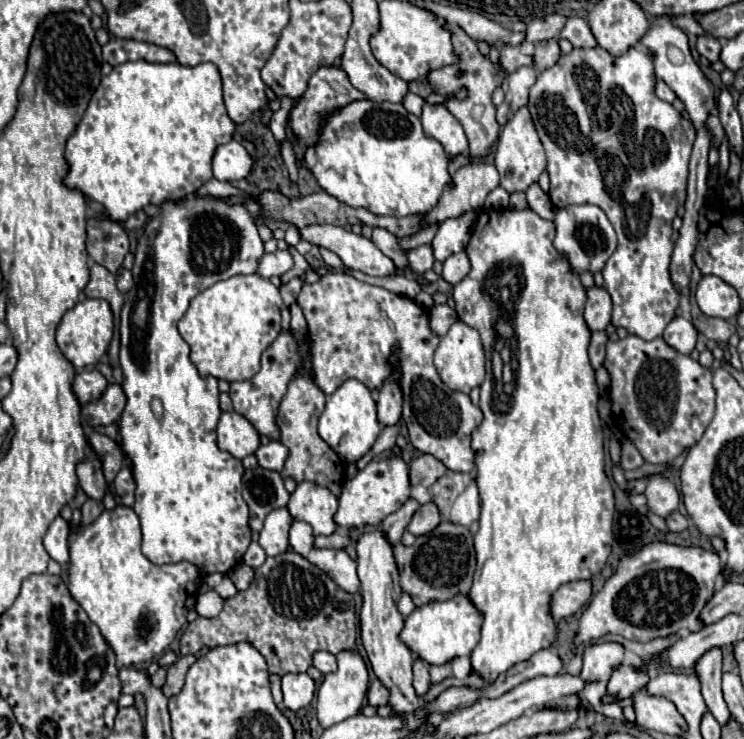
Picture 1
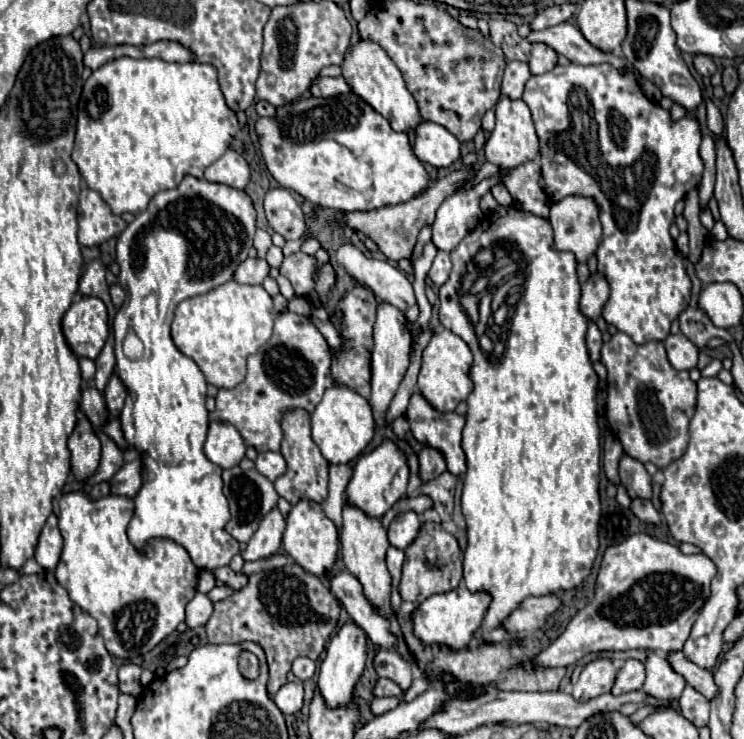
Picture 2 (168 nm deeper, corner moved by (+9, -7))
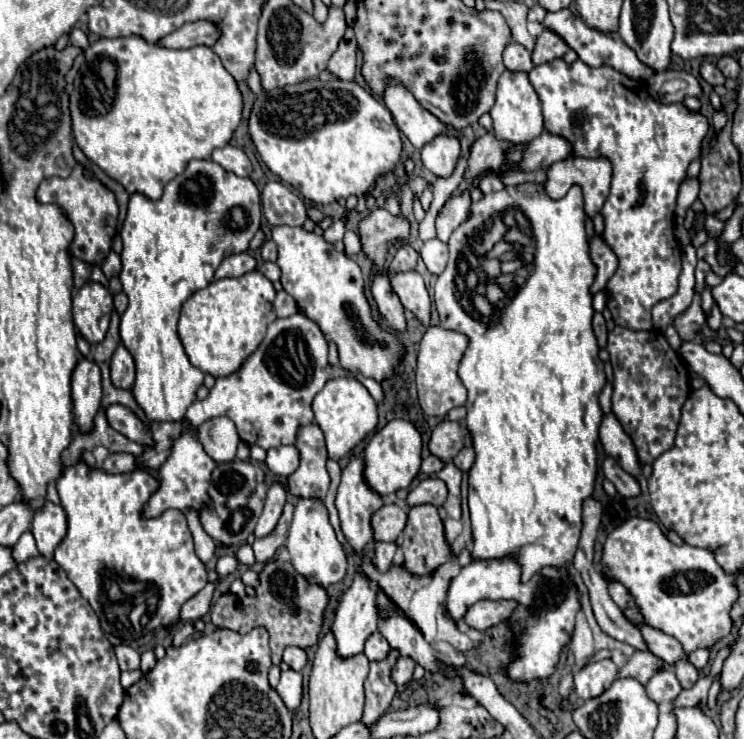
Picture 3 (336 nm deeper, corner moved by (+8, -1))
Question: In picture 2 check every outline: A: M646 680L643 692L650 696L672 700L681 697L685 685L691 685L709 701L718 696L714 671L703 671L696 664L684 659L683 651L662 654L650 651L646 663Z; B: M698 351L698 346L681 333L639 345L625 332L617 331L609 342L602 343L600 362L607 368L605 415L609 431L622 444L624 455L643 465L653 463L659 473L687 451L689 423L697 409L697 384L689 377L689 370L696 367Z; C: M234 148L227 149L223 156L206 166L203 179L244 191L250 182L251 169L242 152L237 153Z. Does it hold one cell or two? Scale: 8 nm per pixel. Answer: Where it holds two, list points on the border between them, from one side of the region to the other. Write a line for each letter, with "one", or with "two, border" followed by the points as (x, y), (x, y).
A: two, border (665, 654), (668, 663), (687, 684)
B: two, border (662, 341), (670, 363), (676, 368), (688, 371)
C: one

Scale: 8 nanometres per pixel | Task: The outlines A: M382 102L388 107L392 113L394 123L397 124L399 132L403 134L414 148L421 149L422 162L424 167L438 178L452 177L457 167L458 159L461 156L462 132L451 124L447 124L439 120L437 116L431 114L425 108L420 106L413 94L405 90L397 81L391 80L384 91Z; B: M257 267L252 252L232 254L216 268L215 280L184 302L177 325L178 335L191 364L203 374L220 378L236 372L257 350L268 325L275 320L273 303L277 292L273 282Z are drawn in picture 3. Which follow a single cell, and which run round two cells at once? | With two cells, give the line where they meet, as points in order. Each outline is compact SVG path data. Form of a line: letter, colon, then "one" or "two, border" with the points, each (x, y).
A: two, border (459, 140), (453, 136), (440, 135), (432, 138), (421, 149)
B: two, border (256, 269), (251, 269), (239, 276), (222, 277), (215, 280)

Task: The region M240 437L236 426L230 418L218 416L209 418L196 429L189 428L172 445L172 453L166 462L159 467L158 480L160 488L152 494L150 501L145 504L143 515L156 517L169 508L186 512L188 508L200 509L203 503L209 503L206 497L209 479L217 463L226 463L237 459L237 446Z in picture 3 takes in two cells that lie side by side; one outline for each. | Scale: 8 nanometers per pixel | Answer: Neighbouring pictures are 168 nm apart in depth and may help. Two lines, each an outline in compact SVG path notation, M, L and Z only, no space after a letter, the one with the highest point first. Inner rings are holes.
M218 416L209 418L196 429L196 438L208 457L214 462L226 463L237 459L237 446L240 437L230 418Z
M189 428L172 445L172 453L166 462L159 467L158 480L160 488L152 494L150 501L145 504L143 515L145 517L156 517L169 508L179 509L186 512L188 508L200 509L203 503L209 503L206 497L209 488L209 479L217 462L208 457L200 442L196 438L196 431Z

